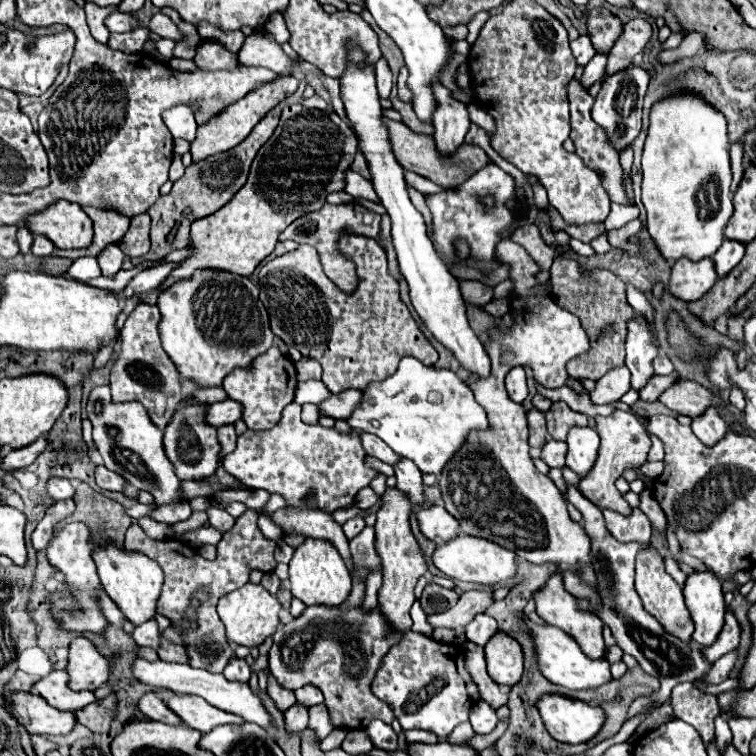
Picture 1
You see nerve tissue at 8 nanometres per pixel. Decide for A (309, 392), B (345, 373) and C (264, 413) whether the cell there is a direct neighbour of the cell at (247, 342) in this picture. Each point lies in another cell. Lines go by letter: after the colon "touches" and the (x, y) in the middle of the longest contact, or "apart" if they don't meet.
A: apart
B: touches (267, 313)
C: touches (246, 368)

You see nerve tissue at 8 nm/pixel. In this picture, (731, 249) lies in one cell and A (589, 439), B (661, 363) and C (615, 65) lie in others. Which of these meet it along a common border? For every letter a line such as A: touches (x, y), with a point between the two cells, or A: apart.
A: apart
B: apart
C: apart

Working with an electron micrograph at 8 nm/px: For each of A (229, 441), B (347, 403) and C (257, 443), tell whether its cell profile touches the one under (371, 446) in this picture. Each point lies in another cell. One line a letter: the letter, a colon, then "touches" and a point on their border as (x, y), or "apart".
A: apart
B: apart
C: touches (361, 443)

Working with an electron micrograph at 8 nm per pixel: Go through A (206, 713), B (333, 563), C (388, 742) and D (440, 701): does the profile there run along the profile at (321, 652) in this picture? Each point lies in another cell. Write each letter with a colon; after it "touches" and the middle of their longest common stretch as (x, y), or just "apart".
A: apart
B: touches (323, 605)
C: touches (379, 720)
D: touches (374, 678)

